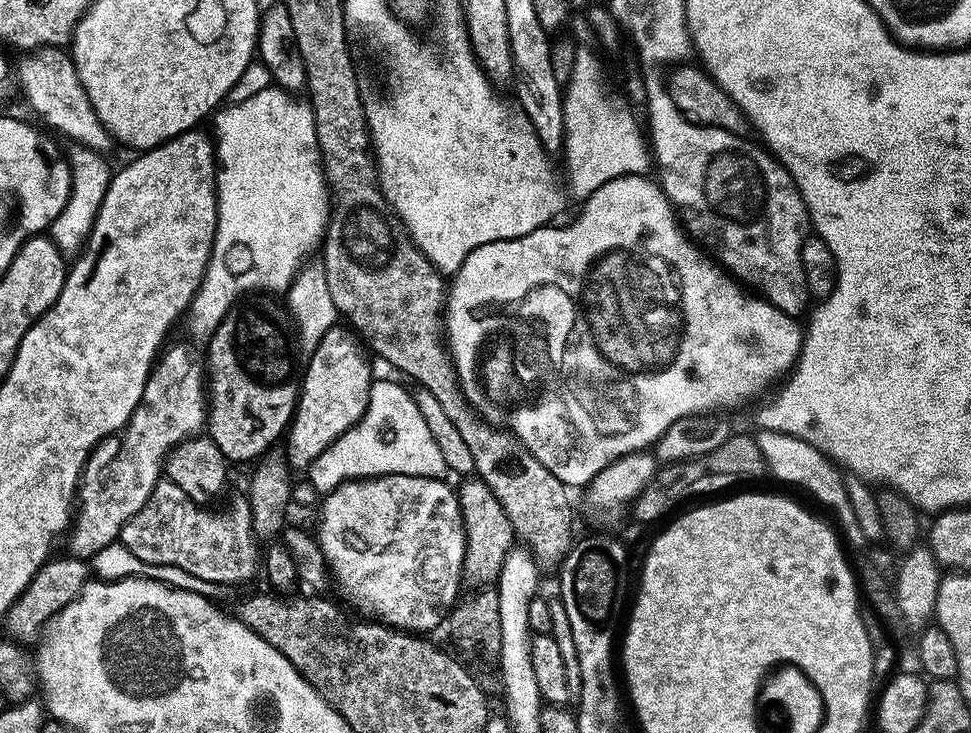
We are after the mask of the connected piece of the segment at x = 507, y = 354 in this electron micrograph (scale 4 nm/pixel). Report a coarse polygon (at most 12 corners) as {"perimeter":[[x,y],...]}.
{"perimeter":[[655,179],[474,250],[446,343],[587,489],[806,335]]}

